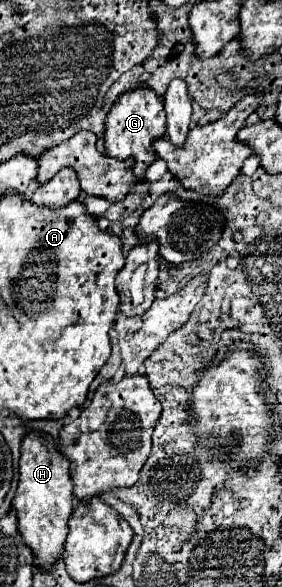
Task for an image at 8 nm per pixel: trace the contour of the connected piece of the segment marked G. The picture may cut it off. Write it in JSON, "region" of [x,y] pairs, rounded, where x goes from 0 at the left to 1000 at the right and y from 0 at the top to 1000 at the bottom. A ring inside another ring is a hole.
{"region":[[[482,150],[468,157],[433,160],[376,201],[376,228],[369,228],[376,262],[418,273],[475,269],[475,300],[489,307],[511,307],[525,283],[553,273],[539,242],[574,235],[582,228],[589,228],[589,198],[574,174],[539,153]]]}

